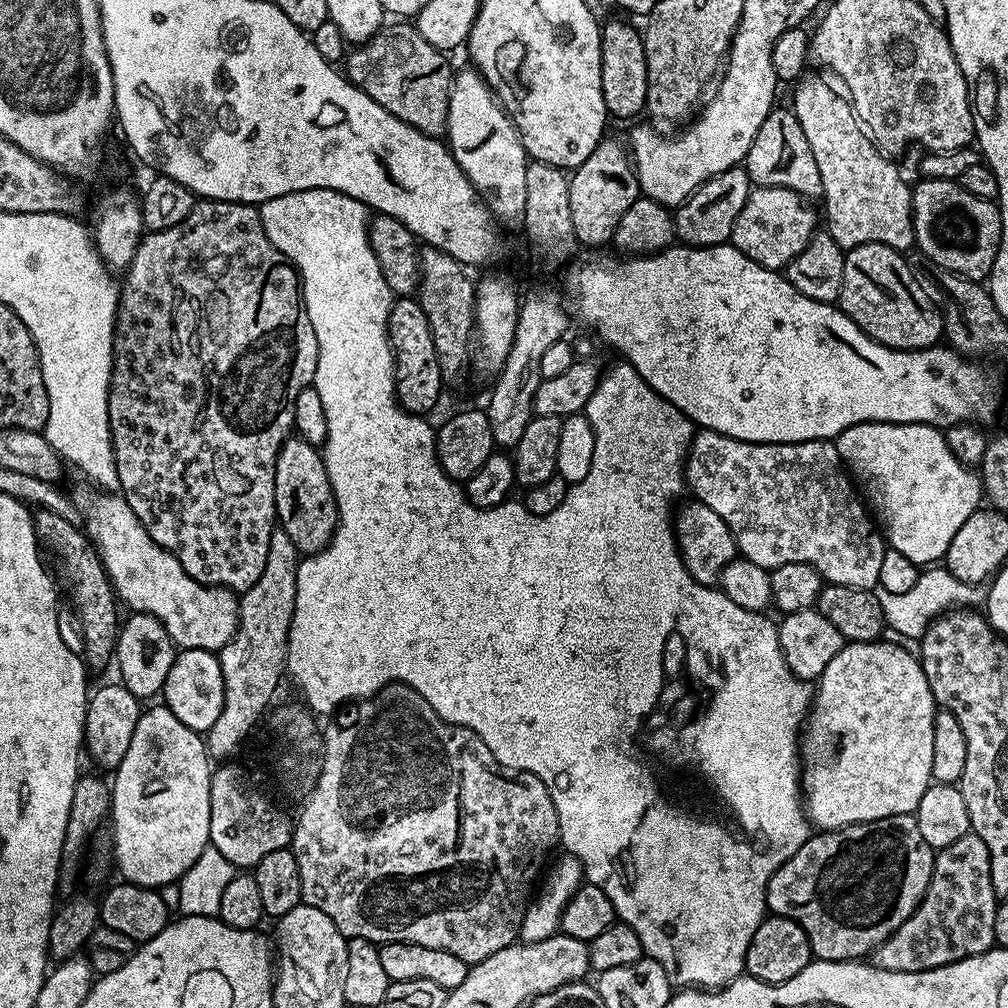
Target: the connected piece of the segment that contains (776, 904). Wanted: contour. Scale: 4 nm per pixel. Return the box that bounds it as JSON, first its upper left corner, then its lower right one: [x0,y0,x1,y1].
[766,814,934,960]

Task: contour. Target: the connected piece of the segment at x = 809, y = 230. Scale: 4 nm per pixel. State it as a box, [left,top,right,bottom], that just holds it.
[731,187,818,270]

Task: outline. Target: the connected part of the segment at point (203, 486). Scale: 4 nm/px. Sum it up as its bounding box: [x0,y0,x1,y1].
[108,199,318,594]

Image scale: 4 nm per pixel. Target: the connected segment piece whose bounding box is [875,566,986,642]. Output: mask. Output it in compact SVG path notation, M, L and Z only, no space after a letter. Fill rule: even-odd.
M932 566L921 571L918 582L914 582L914 587L903 594L890 594L890 590L882 590L879 587L875 589L875 594L882 606L885 625L891 631L893 628L898 635L905 636L900 638L912 642L919 641L936 617L944 615L949 610L964 610L969 606L983 605L986 600L986 592L981 585L962 582L954 578L954 574L950 574L943 566Z

